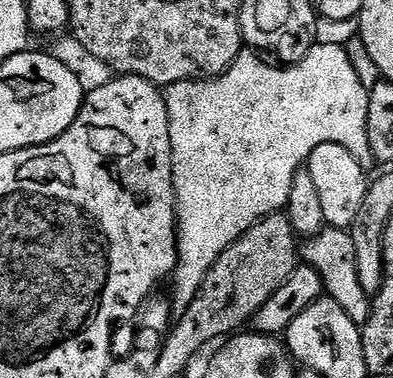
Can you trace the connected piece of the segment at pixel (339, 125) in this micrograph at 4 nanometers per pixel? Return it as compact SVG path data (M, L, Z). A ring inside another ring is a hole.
M314 43L314 46L299 63L288 66L276 66L277 68L264 64L260 58L262 59L256 51L243 50L235 58L232 66L226 72L221 73L220 76L214 76L211 80L175 82L174 84L166 85L163 92L165 105L168 110L168 132L171 138L173 194L177 197L177 262L171 277L171 294L169 293L170 313L177 318L185 314L187 308L191 306L191 302L193 302L197 292L199 292L199 287L203 283L207 272L219 258L221 252L231 247L245 231L251 230L260 220L280 213L288 205L293 177L297 172L302 171L303 165L308 161L309 155L315 150L315 146L342 146L364 168L370 167L373 162L370 154L370 140L367 138L369 94L367 89L359 82L353 66L349 62L348 52L344 46Z

